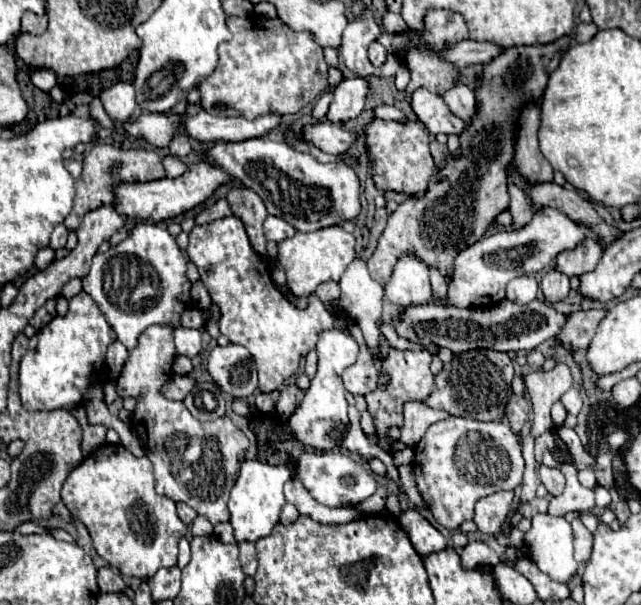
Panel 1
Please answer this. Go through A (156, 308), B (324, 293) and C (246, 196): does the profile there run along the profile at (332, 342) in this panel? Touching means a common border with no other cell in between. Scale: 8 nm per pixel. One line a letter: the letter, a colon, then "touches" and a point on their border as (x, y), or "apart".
A: apart
B: apart
C: apart

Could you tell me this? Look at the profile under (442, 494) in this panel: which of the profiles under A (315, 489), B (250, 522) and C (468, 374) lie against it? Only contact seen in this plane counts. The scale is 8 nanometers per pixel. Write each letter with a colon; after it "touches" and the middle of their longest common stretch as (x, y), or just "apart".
A: apart
B: apart
C: touches (477, 418)

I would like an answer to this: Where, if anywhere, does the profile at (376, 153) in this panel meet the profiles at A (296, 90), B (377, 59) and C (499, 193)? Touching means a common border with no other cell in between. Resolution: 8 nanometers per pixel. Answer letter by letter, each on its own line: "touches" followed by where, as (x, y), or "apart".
A: apart
B: apart
C: touches (427, 185)

